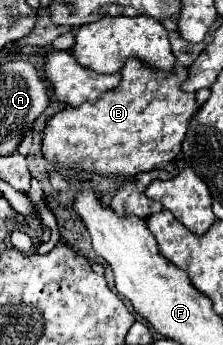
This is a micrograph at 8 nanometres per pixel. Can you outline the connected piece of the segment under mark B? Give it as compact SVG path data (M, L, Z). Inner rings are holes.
M131 58L121 68L121 82L117 88L103 92L97 102L87 102L77 108L67 106L65 110L57 112L47 126L43 128L43 156L47 162L57 164L59 168L91 172L105 178L133 178L147 170L167 170L175 156L181 152L181 142L187 130L191 116L197 112L195 94L181 92L181 84L187 78L185 68L175 68L173 72L163 70L149 70L143 62Z

